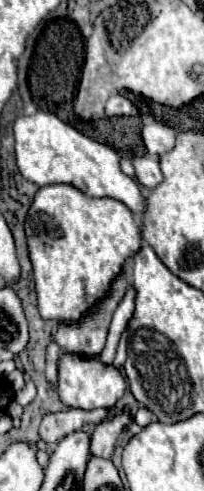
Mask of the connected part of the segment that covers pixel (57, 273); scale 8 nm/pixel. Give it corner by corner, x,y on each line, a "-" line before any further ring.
49,185
37,191
25,221
25,233
33,263
39,315
45,321
57,321
63,325
71,325
87,317
87,309
91,309
91,305
107,293
107,285
115,281
115,273
119,273
125,261
141,249
141,231
133,219
133,213
121,201
91,199
71,185

